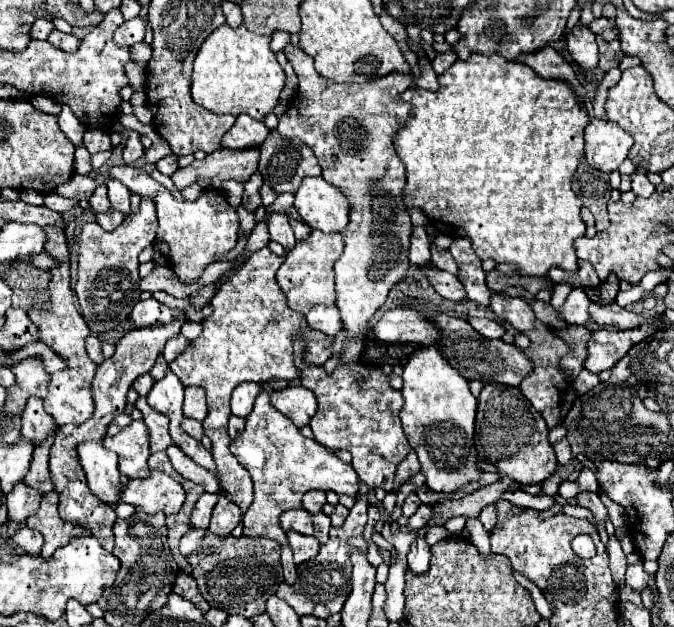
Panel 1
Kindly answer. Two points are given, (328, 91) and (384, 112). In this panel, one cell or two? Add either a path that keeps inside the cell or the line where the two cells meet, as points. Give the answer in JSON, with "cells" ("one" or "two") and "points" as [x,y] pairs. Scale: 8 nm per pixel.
{"cells":"one","points":[[341,101]]}

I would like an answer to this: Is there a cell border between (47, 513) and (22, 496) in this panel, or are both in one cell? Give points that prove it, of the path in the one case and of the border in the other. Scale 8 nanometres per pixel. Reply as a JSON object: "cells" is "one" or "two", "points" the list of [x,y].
{"cells":"two","points":[[26,523],[26,520],[30,516],[36,514],[36,512],[38,511],[43,495]]}

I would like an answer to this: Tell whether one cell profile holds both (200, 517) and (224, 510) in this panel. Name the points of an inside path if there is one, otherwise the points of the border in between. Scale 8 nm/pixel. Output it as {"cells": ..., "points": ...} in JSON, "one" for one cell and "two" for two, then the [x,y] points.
{"cells":"two","points":[[208,529],[212,517],[212,512],[214,511],[214,506],[216,506],[219,500],[219,495]]}

